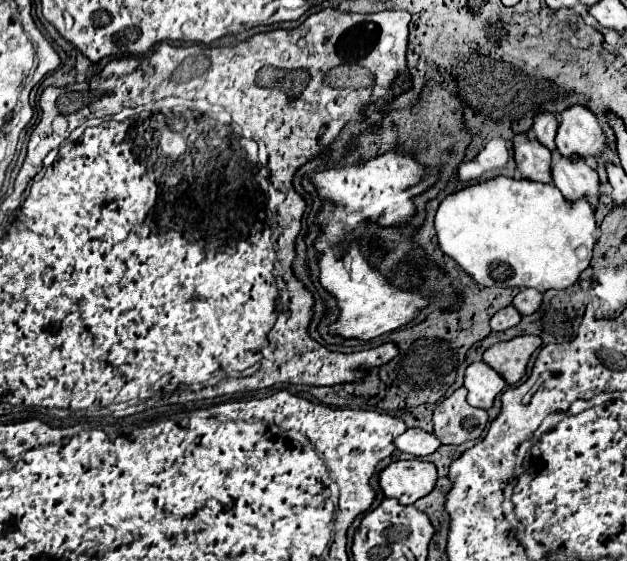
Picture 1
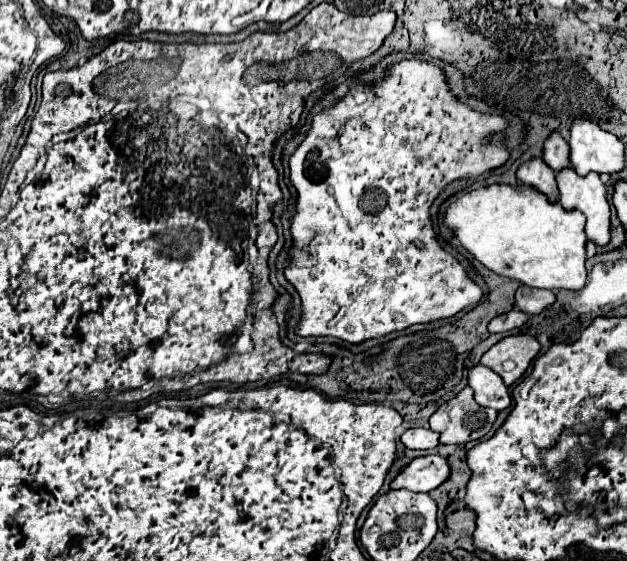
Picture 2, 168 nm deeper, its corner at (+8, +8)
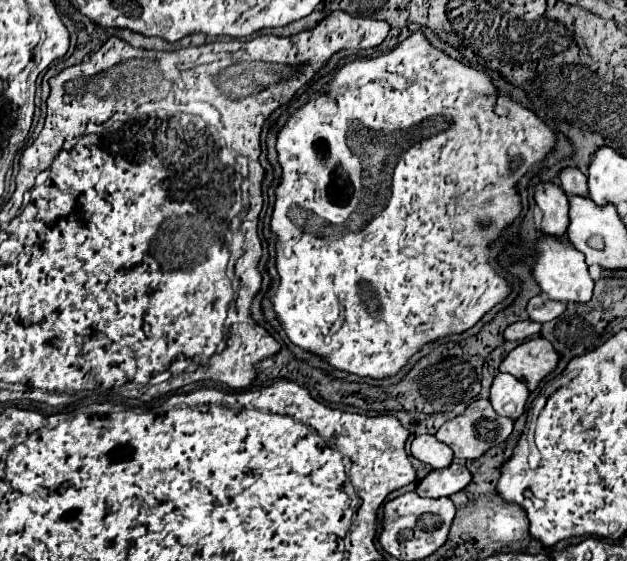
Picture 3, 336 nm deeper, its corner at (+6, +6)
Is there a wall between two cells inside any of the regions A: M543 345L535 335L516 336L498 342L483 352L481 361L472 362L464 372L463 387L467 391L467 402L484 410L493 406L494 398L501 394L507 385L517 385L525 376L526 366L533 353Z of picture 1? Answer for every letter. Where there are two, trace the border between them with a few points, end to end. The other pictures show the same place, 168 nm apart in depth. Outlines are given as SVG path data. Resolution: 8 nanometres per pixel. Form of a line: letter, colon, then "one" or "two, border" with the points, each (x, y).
A: two, border (481, 361), (483, 360), (487, 363), (507, 384)

